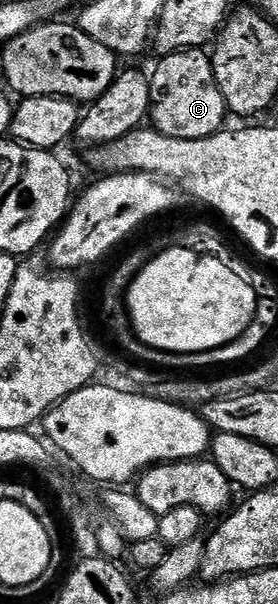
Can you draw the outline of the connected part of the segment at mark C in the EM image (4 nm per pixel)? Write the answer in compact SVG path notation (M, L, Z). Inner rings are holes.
M201 48L176 50L173 54L164 55L161 63L151 70L148 121L152 129L158 130L163 136L199 140L218 133L226 125L225 97L215 80L213 59L205 53Z

